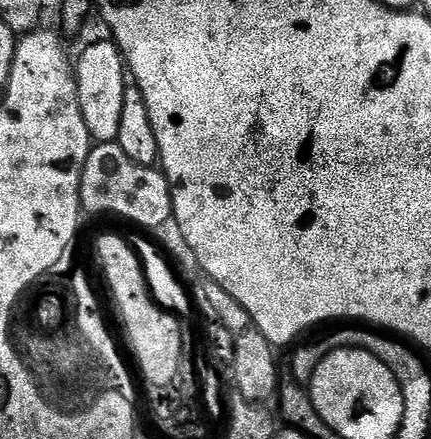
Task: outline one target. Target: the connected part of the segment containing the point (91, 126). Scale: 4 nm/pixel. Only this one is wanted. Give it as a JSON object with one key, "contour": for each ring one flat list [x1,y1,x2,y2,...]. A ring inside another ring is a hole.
{"contour":[[105,39,88,45,76,56,74,77,80,114,84,114,84,126,88,126,91,141,113,144,120,134,120,113,124,107,124,94,128,87,128,69,118,45,113,39]]}

